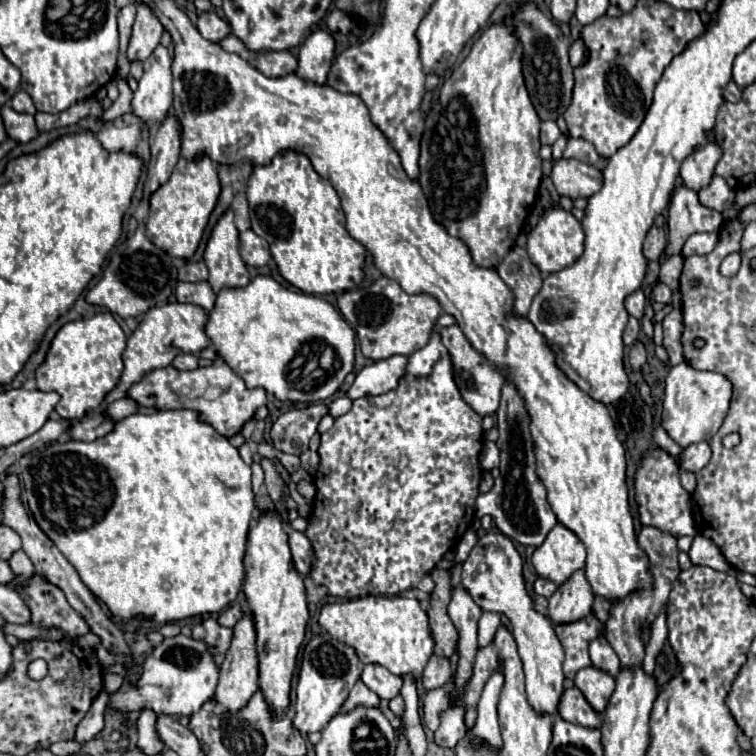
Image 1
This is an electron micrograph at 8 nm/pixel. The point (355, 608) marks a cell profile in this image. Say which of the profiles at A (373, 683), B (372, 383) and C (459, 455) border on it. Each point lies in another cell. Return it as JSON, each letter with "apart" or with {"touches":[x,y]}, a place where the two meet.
{"A":{"touches":[385,668]},"B":"apart","C":{"touches":[369,594]}}

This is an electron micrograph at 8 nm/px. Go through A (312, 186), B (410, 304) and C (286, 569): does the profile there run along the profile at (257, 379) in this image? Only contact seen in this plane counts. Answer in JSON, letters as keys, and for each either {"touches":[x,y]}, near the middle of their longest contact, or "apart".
{"A":{"touches":[312,294]},"B":{"touches":[346,321]},"C":"apart"}

